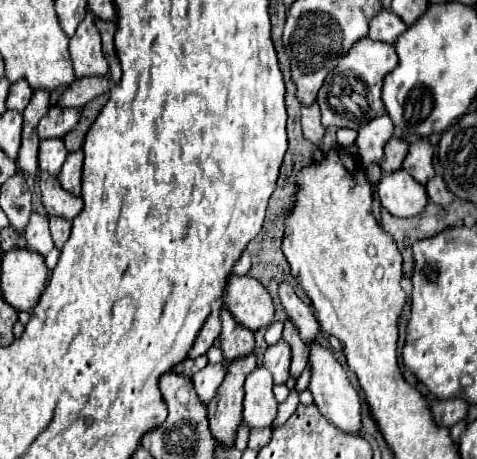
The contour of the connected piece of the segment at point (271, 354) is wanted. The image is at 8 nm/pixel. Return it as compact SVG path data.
M284 340L268 346L264 354L264 366L272 372L276 384L286 384L290 378L290 346Z

